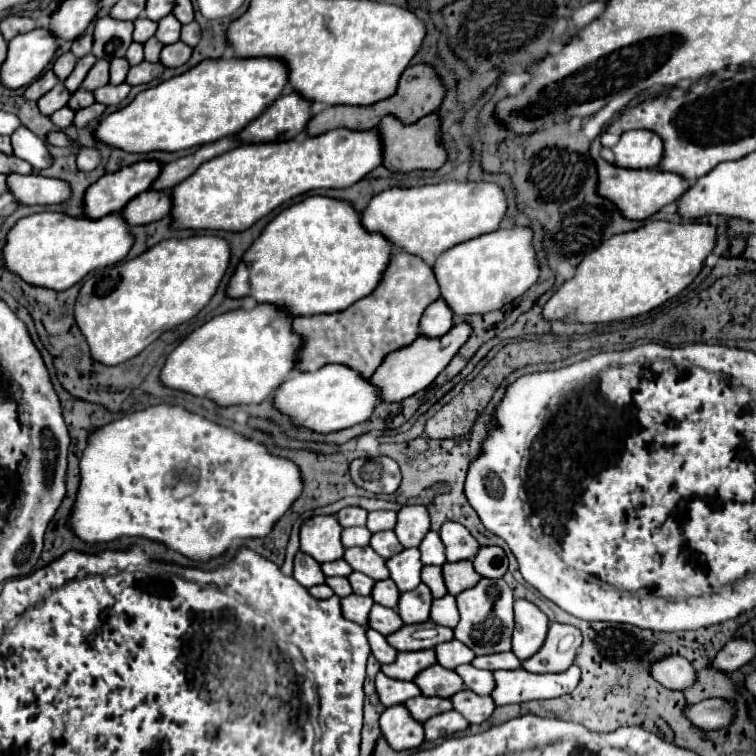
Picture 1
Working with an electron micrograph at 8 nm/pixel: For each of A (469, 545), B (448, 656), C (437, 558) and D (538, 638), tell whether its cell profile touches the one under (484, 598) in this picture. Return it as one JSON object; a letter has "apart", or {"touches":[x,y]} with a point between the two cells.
{"A":"apart","B":{"touches":[466,645]},"C":"apart","D":{"touches":[513,625]}}

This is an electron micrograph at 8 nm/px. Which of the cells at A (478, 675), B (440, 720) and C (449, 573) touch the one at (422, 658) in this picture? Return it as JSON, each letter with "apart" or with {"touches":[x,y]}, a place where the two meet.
{"A":"apart","B":"apart","C":"apart"}

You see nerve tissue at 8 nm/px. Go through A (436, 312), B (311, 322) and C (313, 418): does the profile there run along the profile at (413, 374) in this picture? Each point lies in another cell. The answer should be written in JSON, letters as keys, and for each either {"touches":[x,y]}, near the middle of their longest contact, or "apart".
{"A":{"touches":[437,337]},"B":{"touches":[389,353]},"C":{"touches":[377,388]}}

